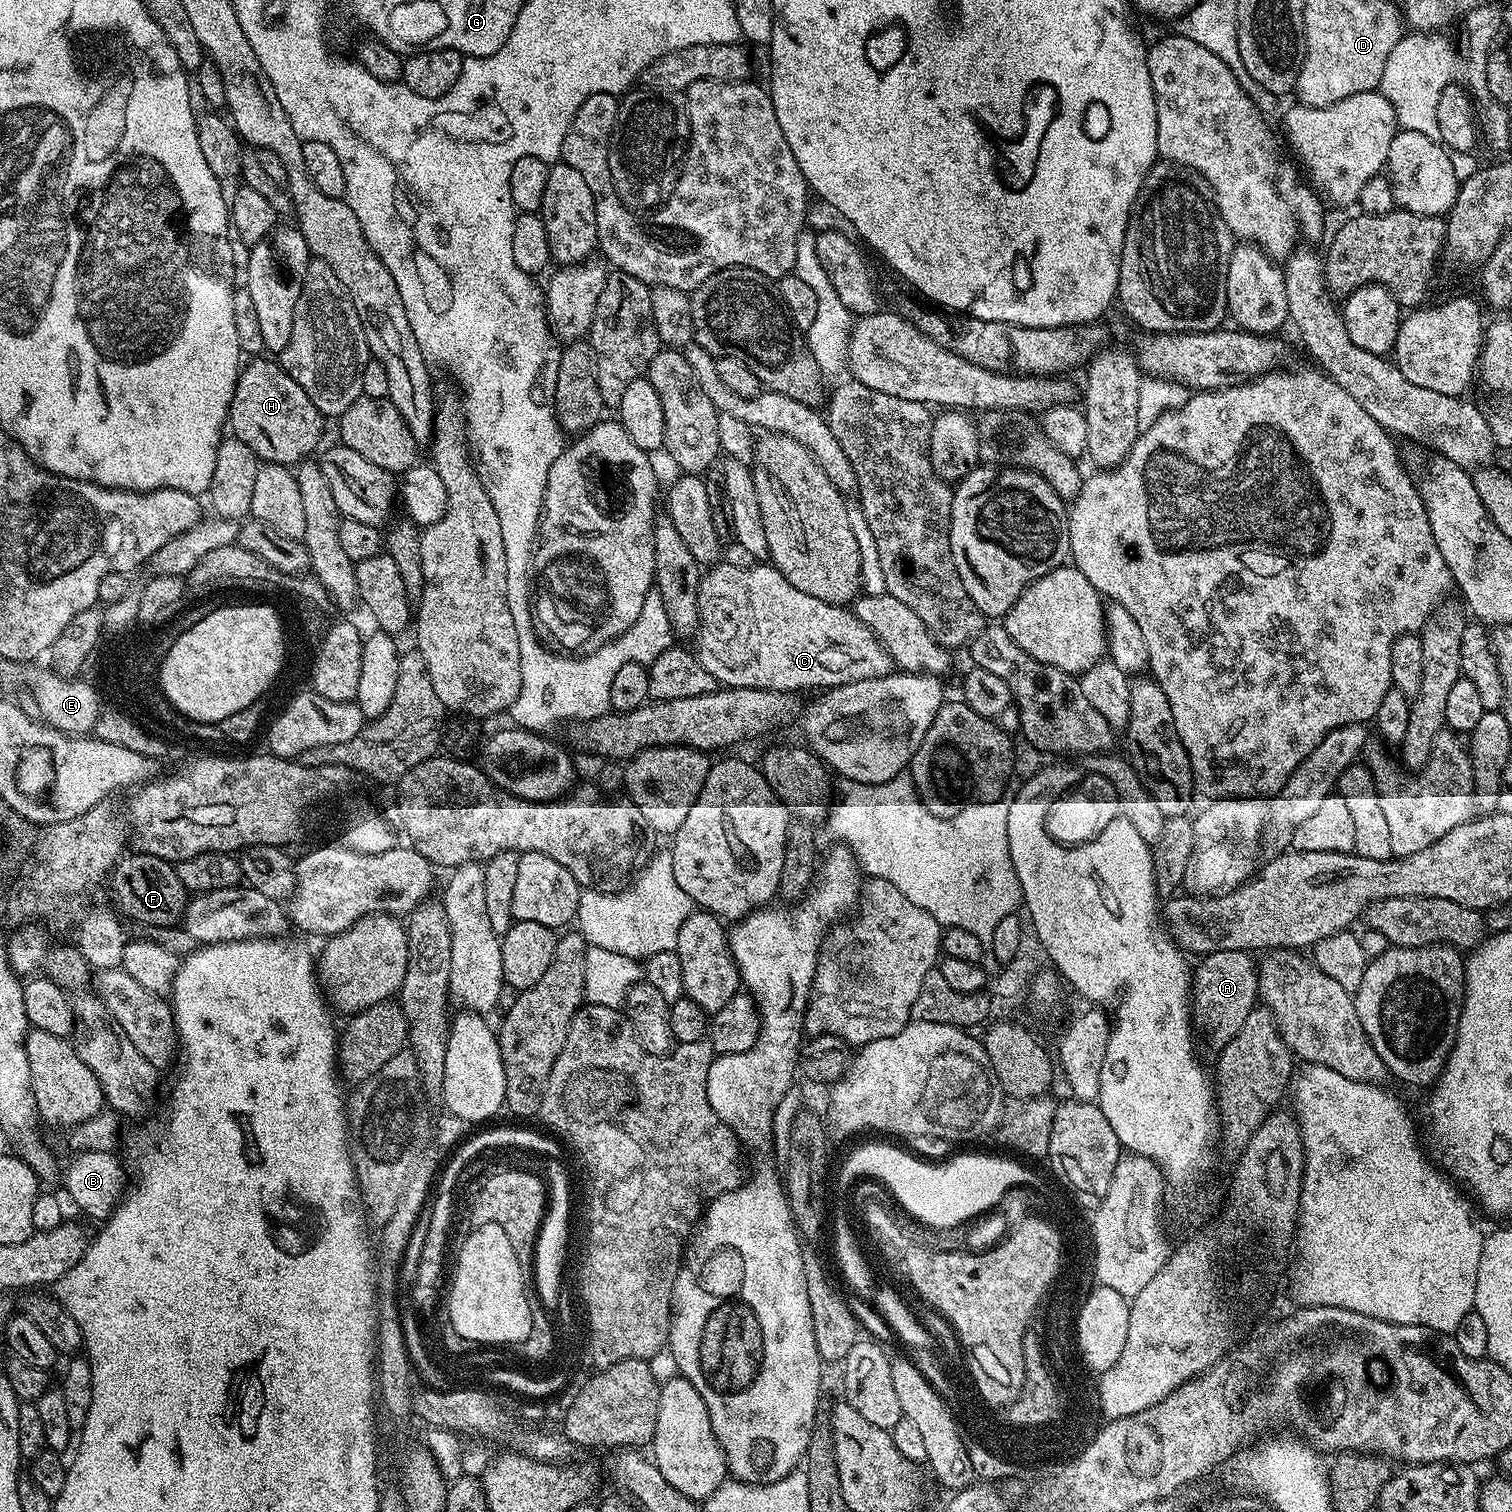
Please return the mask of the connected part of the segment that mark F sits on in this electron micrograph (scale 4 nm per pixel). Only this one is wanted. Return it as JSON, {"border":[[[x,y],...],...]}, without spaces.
{"border":[[[145,852],[131,855],[125,855],[111,873],[112,896],[116,899],[117,906],[130,919],[137,920],[140,924],[149,924],[152,930],[179,925],[183,921],[184,910],[188,907],[190,893],[182,886],[175,867],[170,866],[169,861]]]}

